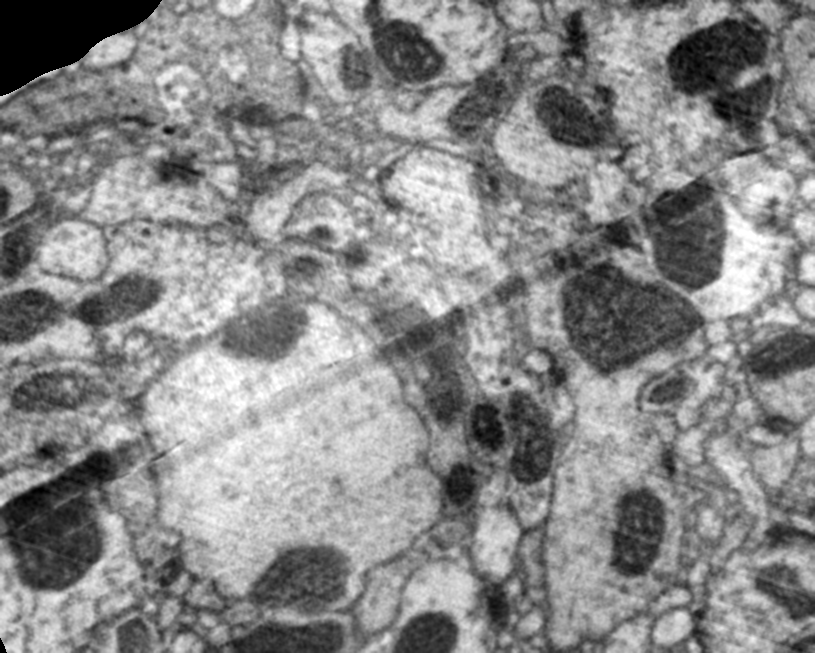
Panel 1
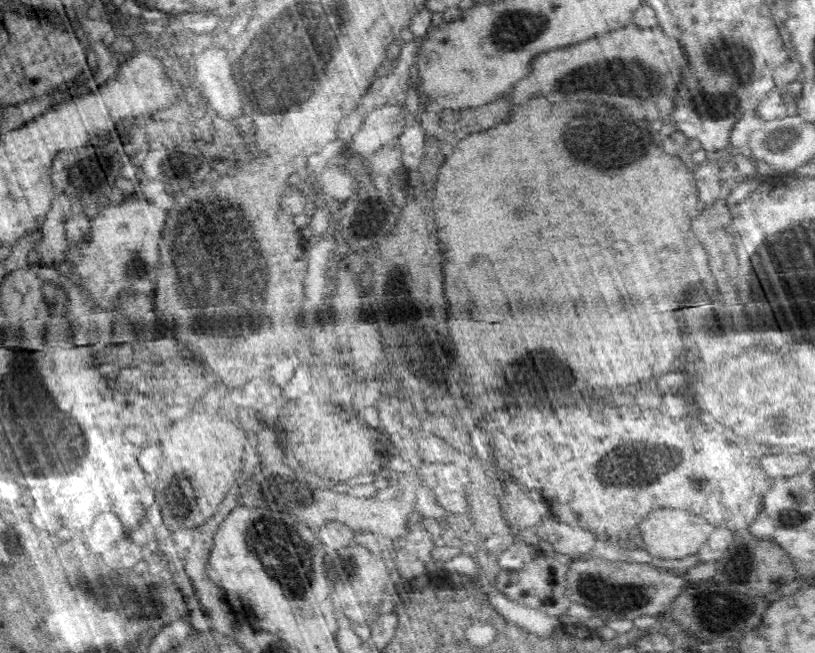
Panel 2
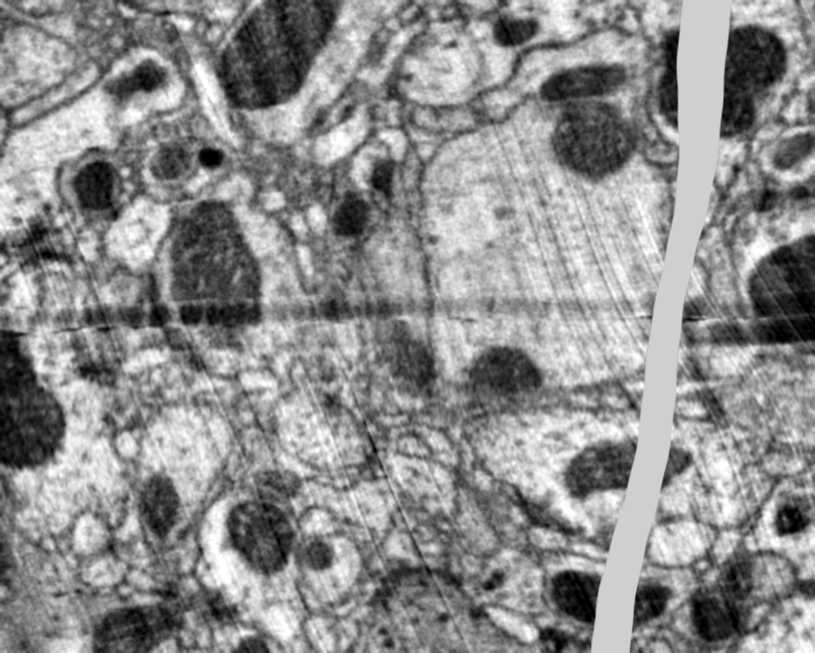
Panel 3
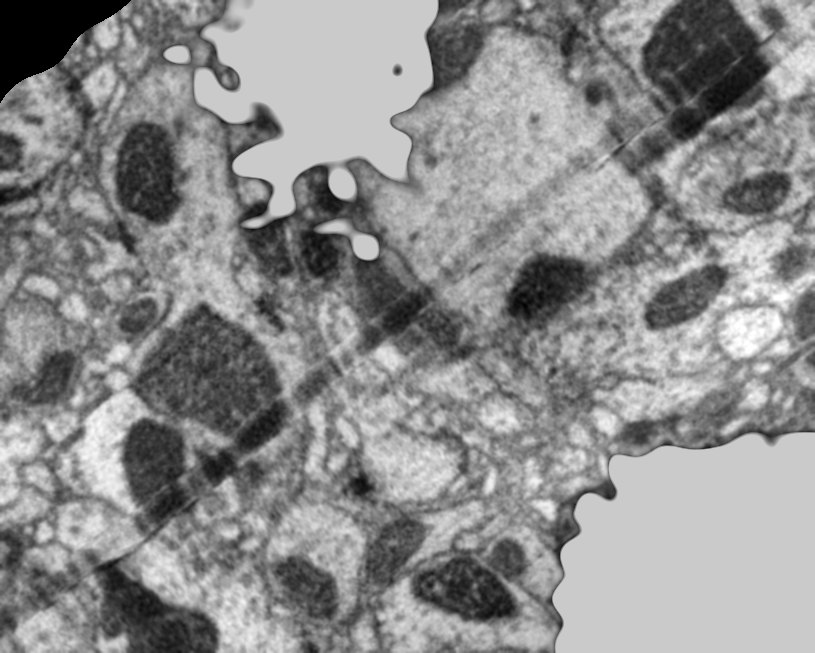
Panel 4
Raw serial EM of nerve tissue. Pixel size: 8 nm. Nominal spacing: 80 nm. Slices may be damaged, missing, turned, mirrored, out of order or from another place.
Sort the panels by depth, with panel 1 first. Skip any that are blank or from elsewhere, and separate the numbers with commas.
1, 4, 2, 3

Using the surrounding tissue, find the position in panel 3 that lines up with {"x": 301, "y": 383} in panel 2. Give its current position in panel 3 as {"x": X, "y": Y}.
{"x": 295, "y": 374}

